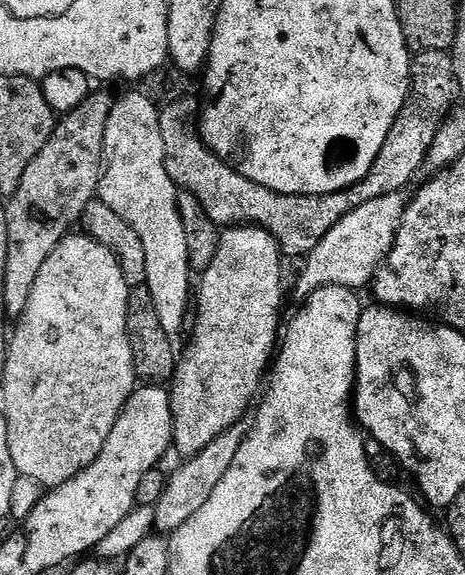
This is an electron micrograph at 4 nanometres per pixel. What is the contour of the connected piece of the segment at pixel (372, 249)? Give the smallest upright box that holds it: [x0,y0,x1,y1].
[297,199,399,299]

